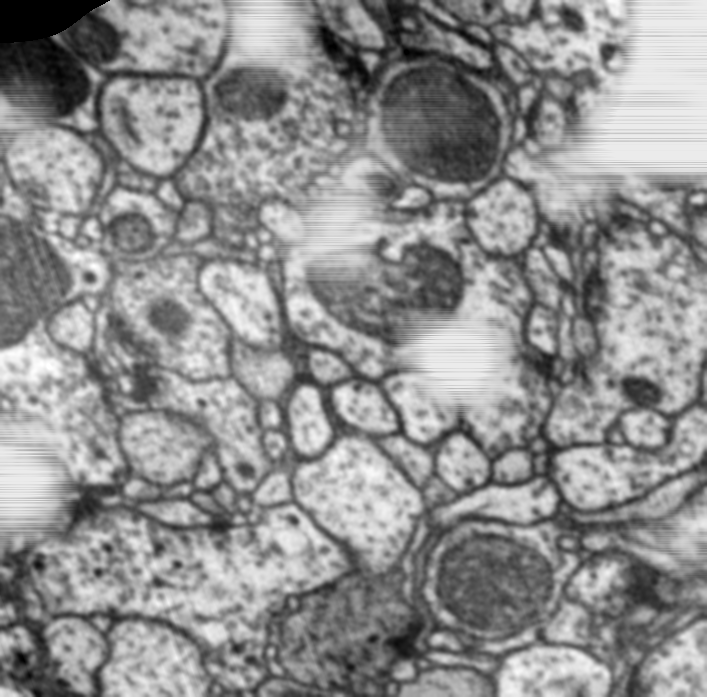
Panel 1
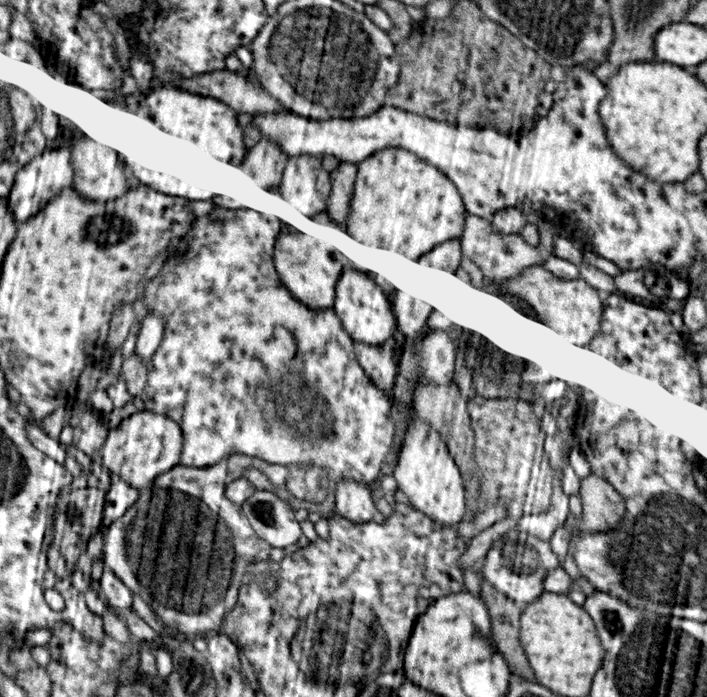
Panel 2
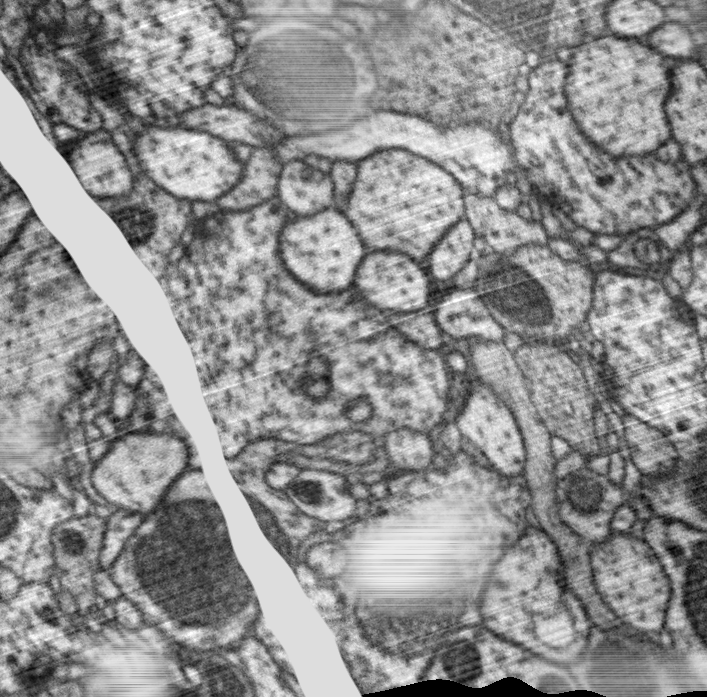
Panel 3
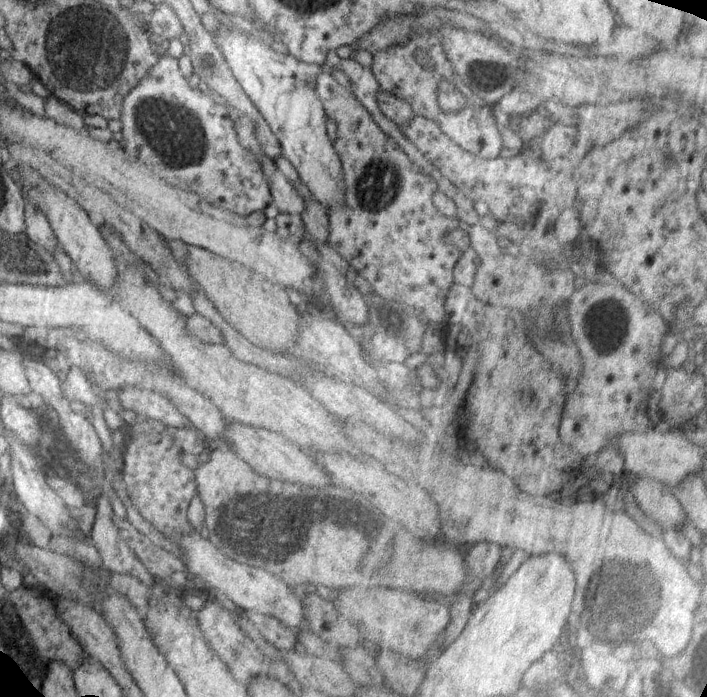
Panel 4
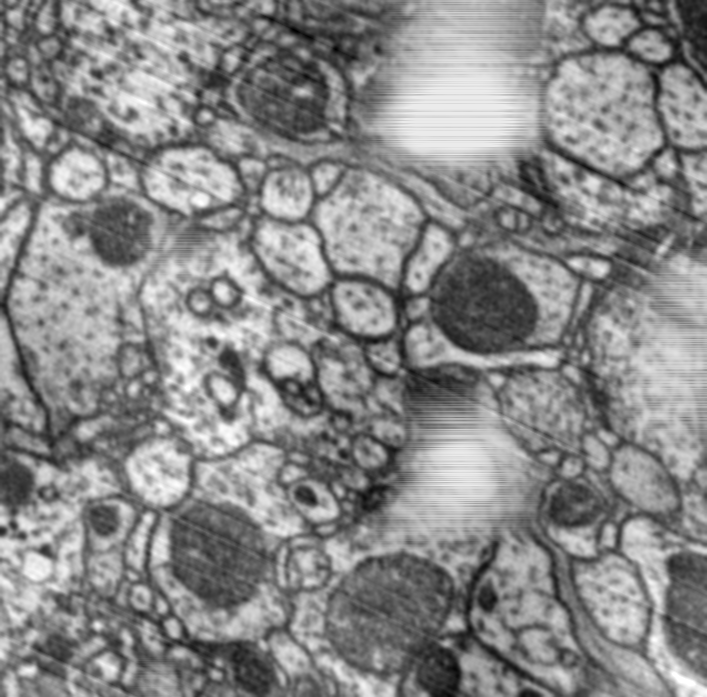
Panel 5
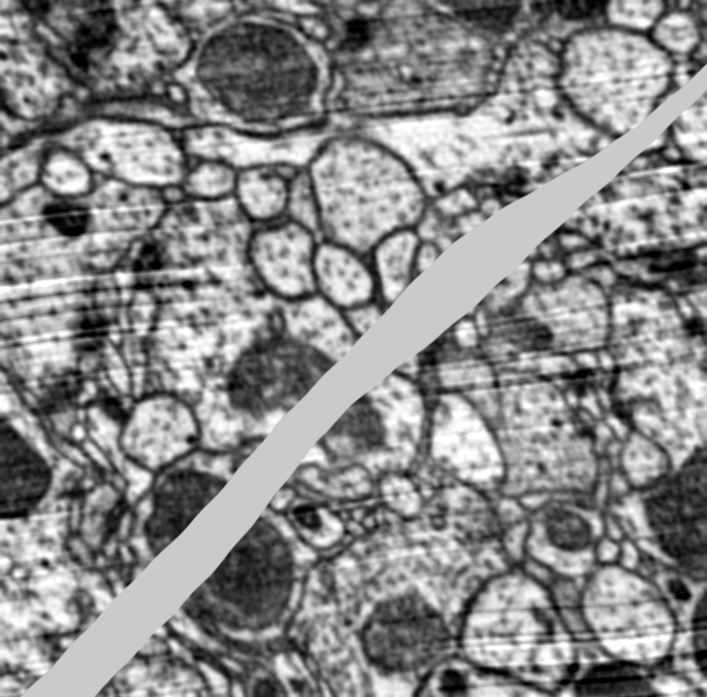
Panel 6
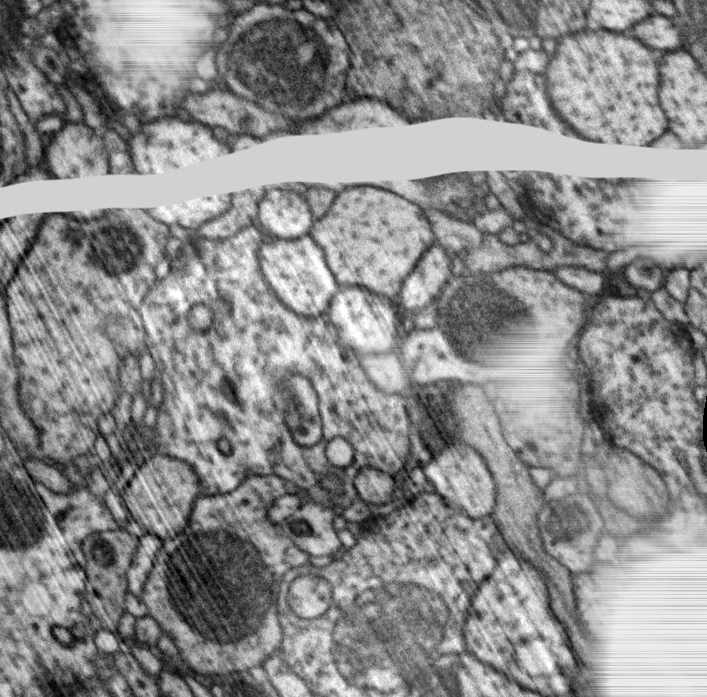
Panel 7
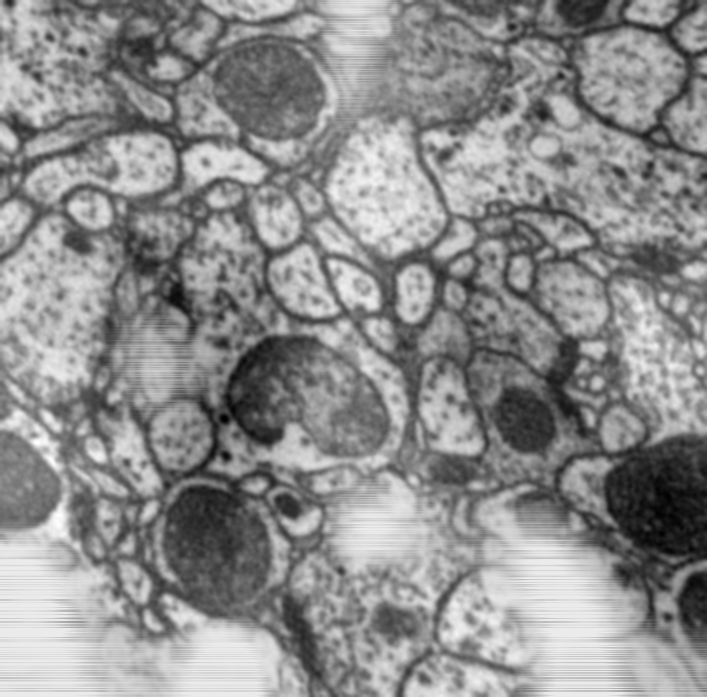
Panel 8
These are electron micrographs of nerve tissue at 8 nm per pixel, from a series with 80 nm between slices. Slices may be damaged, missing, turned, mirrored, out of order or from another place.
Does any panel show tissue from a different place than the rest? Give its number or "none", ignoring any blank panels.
4

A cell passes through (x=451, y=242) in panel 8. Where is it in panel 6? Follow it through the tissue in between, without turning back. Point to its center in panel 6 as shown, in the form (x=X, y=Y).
(x=461, y=201)

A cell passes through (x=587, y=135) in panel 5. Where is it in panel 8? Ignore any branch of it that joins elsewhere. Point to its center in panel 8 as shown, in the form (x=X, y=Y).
(x=628, y=74)

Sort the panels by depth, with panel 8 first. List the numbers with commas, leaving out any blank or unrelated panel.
8, 1, 6, 2, 3, 7, 5

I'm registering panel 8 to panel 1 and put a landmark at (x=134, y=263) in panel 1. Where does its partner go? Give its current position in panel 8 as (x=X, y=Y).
(x=548, y=482)

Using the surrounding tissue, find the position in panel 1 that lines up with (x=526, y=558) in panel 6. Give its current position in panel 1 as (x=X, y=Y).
(x=156, y=196)

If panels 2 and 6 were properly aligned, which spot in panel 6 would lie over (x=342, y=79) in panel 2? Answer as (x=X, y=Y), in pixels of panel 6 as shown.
(x=282, y=93)

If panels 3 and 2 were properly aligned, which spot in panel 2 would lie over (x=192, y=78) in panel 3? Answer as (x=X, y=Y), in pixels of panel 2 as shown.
(x=221, y=44)

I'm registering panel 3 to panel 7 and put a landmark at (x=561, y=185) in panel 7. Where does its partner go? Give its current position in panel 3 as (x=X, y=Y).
(x=569, y=162)

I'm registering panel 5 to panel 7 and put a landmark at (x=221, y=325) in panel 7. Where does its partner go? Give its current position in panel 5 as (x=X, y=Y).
(x=221, y=308)

